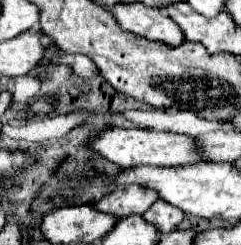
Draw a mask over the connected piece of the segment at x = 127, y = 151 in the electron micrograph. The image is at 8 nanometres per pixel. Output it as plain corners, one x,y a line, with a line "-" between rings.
109,129
105,131
101,137
97,137
91,143
91,149
97,151
99,155
103,155
105,159
109,159
115,165
121,167
135,167
139,163
143,165
157,165
157,167
177,167
177,165
191,165
191,163
199,163
199,161
207,161
203,157
203,149
197,145
197,141
191,135
179,135
173,131
153,131
153,129

